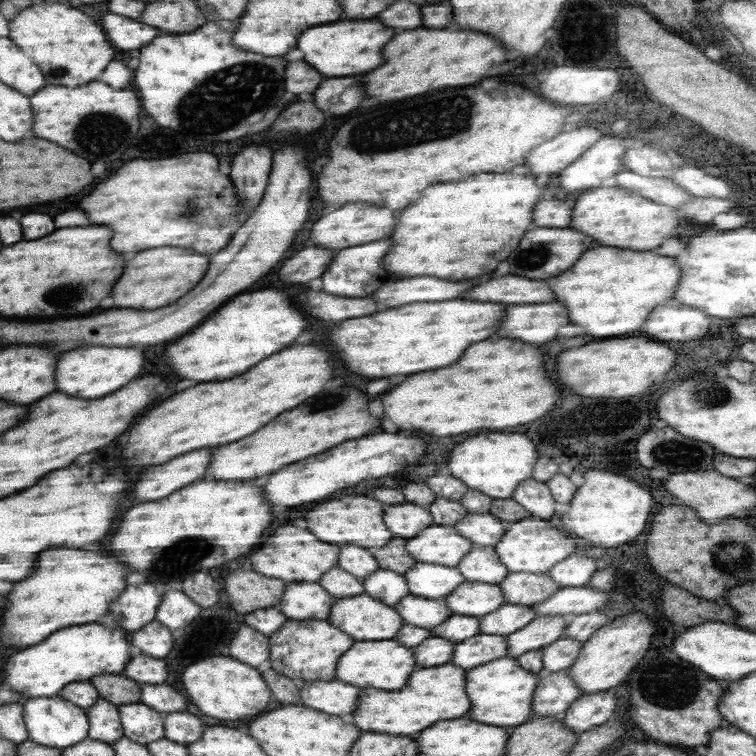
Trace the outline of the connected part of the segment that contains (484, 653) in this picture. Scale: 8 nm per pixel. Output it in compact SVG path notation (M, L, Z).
M478 634L456 644L452 664L460 668L474 668L508 656L508 638L499 635Z

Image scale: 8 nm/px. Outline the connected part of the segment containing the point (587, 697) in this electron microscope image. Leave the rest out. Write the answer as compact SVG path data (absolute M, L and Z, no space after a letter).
M610 692L582 694L562 714L561 720L574 732L584 732L610 720L616 708L616 696Z

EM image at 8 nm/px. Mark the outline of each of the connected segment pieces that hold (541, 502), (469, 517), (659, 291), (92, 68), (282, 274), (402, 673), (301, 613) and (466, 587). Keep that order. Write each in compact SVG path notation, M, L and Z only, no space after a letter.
M524 480L522 484L516 486L513 499L522 504L524 508L529 509L536 518L548 520L555 513L556 500L554 500L550 488L542 482Z
M466 513L454 526L478 547L493 547L506 534L508 525L493 514Z
M596 246L584 252L572 268L554 278L550 286L554 300L564 308L568 306L570 322L580 326L588 336L614 338L643 330L652 308L674 298L682 280L682 268L676 260L654 256L652 252Z
M44 2L24 8L8 22L8 28L10 40L22 44L22 48L38 60L42 72L46 72L46 80L56 86L66 84L68 88L74 88L96 80L116 54L102 28L88 14L60 2Z
M318 246L302 248L292 258L282 262L278 270L278 280L286 284L308 284L326 270L330 260L332 260L330 250L322 250Z
M395 638L392 640L379 640L376 642L357 641L354 648L349 648L338 659L336 680L346 684L354 684L362 688L382 688L382 690L400 690L408 682L408 676L414 672L416 662L414 654L406 645L400 644Z
M302 582L302 584L286 584L286 596L282 596L282 604L276 604L274 608L282 608L286 616L294 620L326 620L328 612L333 604L330 594L314 582Z
M464 581L444 599L453 614L462 616L483 617L506 603L499 585L478 581Z

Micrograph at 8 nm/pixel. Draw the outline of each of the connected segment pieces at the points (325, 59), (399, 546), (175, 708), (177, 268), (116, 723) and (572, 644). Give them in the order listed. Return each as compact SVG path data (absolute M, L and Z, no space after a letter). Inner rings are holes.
M377 17L362 20L338 20L335 23L328 23L310 28L305 31L306 36L298 40L298 50L304 52L304 60L322 72L322 76L328 78L338 78L338 76L354 76L354 74L364 74L374 68L378 68L384 58L380 56L382 48L386 42L394 38L397 31Z
M393 537L391 541L382 548L372 548L371 553L378 560L380 569L393 570L400 574L406 574L408 568L418 562L410 552L406 550L406 539Z
M141 684L140 703L148 704L158 712L182 712L186 710L186 698L166 684Z
M160 247L138 252L134 258L126 260L126 272L122 272L122 280L114 284L114 292L110 292L114 300L114 308L134 308L134 310L156 310L162 306L170 306L180 296L192 291L206 276L210 266L210 255L194 252L190 248Z
M100 698L98 704L94 704L94 708L90 708L88 712L90 712L90 738L92 740L113 743L124 737L118 706Z
M572 638L556 639L552 644L542 649L544 670L558 672L569 669L580 655L583 642Z

